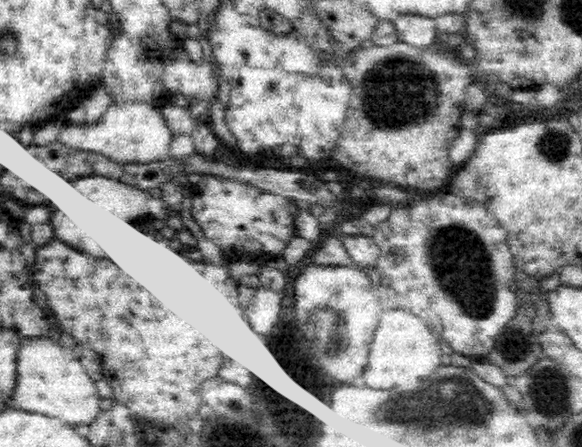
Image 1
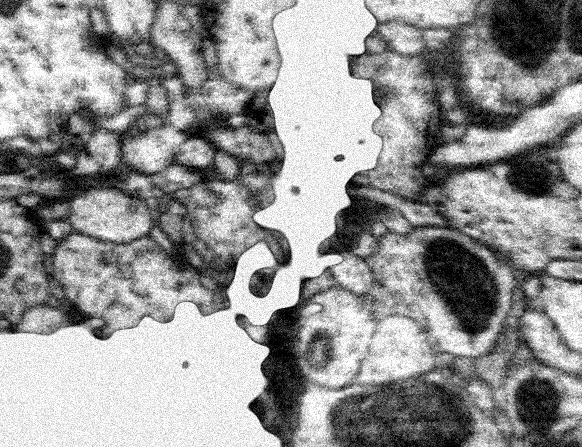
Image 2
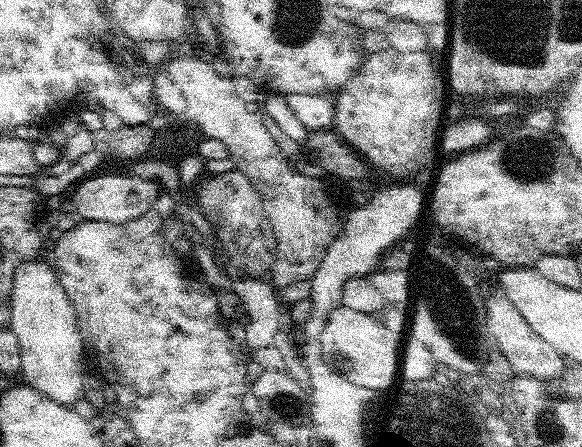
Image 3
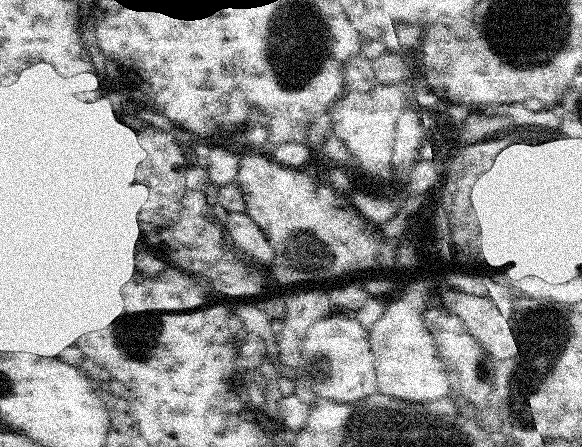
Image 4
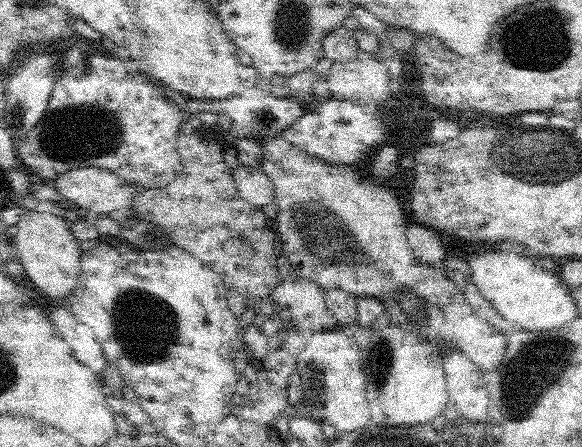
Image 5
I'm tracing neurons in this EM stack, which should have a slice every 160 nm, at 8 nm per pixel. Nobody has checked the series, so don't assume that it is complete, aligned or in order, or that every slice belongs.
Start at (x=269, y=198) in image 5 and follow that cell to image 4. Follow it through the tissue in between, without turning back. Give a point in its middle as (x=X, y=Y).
(x=247, y=233)

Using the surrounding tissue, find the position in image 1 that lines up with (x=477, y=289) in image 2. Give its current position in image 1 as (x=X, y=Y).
(x=477, y=294)

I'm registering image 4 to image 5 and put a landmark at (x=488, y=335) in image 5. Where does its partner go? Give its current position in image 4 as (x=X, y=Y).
(x=493, y=333)

